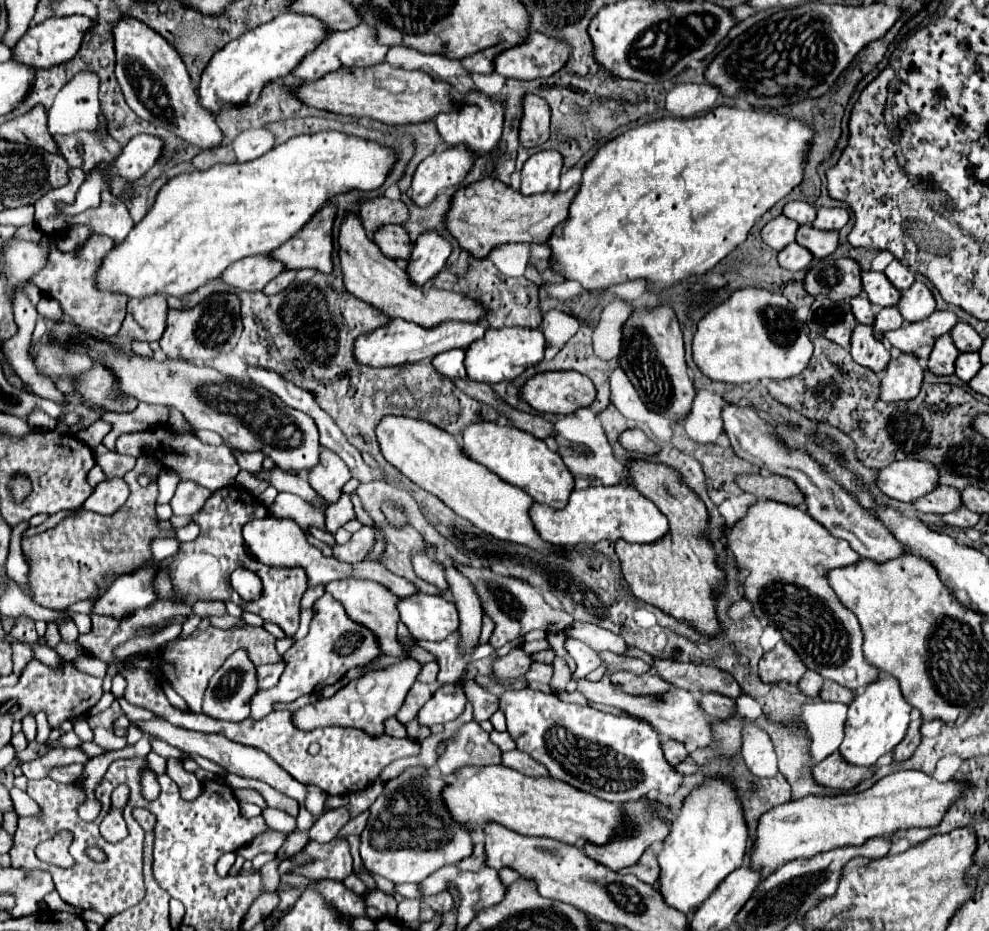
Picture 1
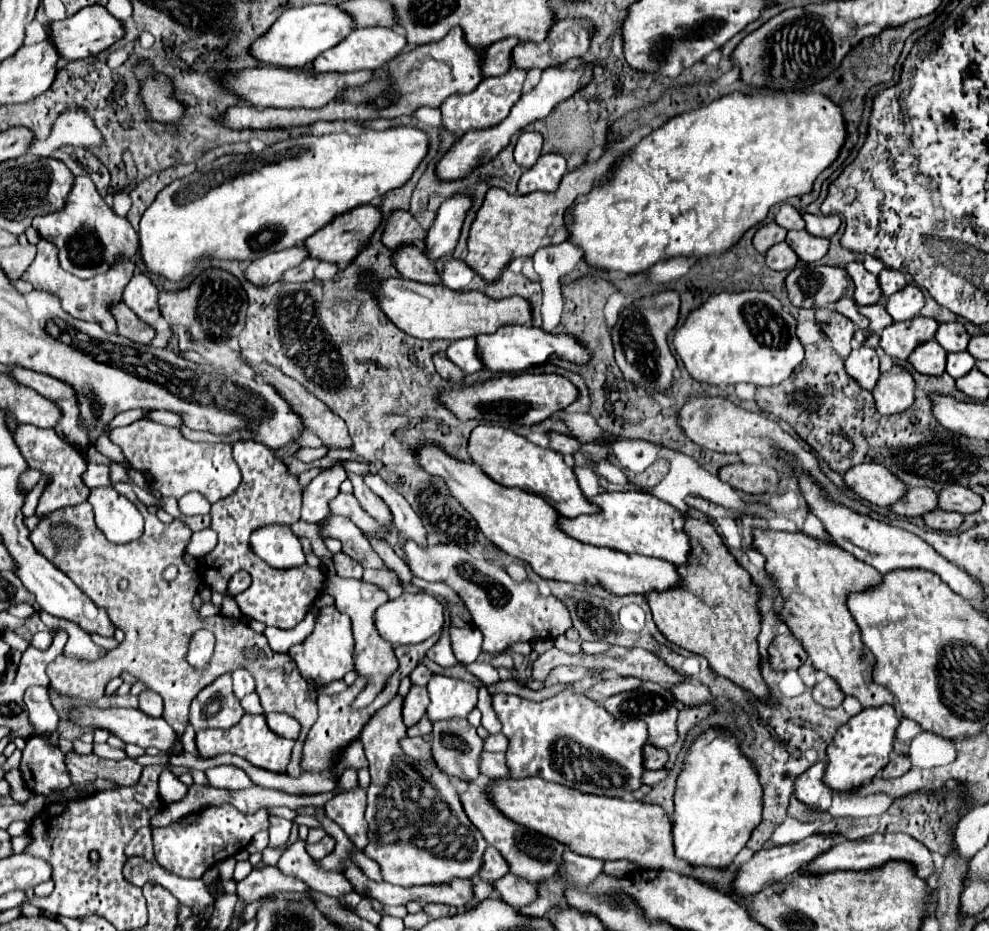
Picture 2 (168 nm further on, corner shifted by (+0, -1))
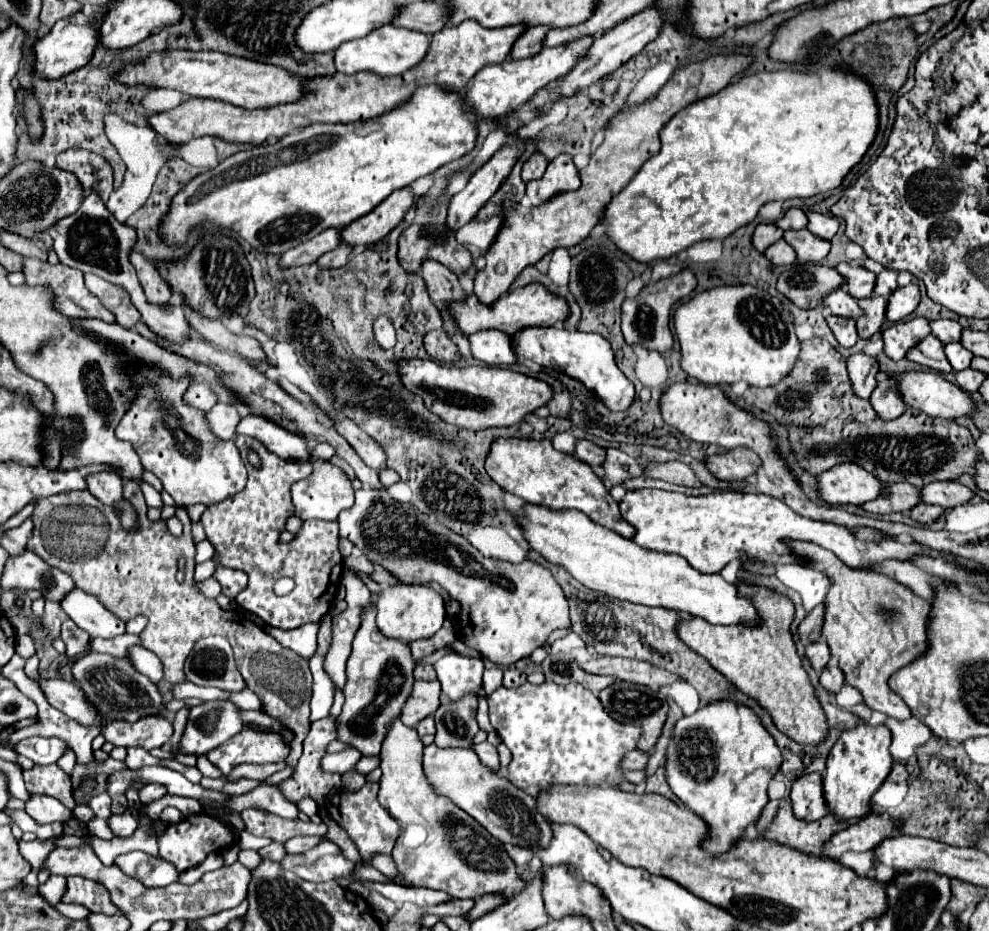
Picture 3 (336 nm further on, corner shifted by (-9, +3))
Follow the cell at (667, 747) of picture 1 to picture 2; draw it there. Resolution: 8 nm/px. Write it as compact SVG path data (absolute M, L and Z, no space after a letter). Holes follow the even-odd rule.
M646 744L644 754L646 754L646 768L648 770L664 768L664 764L668 762L668 752L664 748L656 748L652 744Z

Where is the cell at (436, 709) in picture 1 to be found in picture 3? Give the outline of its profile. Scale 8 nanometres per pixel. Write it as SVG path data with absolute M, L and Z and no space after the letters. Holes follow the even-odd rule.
M451 652L435 662L435 670L443 694L449 700L455 700L467 692L479 690L485 666L481 658L465 658L461 654Z

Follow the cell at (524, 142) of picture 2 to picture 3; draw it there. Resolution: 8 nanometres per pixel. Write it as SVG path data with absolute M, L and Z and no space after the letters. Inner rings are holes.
M541 154L531 156L531 158L523 164L523 174L521 174L521 176L523 176L523 182L541 178L543 172L545 172L545 168L547 168L547 160L545 160Z

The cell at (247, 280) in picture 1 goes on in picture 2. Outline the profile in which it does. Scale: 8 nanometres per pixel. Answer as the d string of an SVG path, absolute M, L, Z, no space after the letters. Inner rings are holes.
M294 246L294 248L282 250L282 252L274 252L270 256L264 256L264 258L250 262L248 268L244 270L244 276L254 286L274 284L280 280L282 272L298 266L306 256L308 256L308 252L304 246Z

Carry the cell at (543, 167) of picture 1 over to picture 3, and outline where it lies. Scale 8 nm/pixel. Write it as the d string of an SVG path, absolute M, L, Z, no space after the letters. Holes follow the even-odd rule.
M561 154L549 162L547 172L539 180L527 182L527 198L533 206L541 206L543 202L551 200L553 196L569 190L577 190L581 184L579 170L573 164L569 154Z

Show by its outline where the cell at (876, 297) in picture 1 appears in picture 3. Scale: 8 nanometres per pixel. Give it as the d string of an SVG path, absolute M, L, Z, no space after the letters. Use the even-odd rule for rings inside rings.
M841 262L835 266L835 270L845 278L847 284L847 292L851 292L853 298L867 298L873 294L873 286L875 286L875 274L869 272L863 266L857 264L849 264L849 262Z

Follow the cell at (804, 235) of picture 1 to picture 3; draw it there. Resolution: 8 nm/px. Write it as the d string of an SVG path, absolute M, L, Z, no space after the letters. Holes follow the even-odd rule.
M807 228L787 230L783 234L783 240L797 252L799 262L819 262L829 254L829 248L831 248L827 240L819 240L817 236L811 236Z

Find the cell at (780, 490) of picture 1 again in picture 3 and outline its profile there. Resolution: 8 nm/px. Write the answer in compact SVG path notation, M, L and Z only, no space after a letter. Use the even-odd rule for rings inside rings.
M733 448L727 452L719 452L707 456L703 462L715 478L727 482L745 480L747 476L755 474L755 468L759 468L759 456L755 456L755 452L751 452L749 448Z

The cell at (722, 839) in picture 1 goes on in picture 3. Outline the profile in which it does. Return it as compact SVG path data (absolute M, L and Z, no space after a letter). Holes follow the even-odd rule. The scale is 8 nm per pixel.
M733 700L709 702L697 712L677 720L665 758L665 778L669 788L711 828L711 838L705 844L707 852L711 854L727 852L727 848L731 848L731 844L743 836L745 828L761 816L761 810L767 804L769 782L781 766L781 750L777 748L773 736L761 724L761 718L749 706L737 704Z

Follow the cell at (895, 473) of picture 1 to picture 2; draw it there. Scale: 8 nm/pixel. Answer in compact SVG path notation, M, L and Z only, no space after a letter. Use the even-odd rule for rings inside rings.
M858 464L844 474L844 482L876 506L892 506L908 492L908 484L882 464Z

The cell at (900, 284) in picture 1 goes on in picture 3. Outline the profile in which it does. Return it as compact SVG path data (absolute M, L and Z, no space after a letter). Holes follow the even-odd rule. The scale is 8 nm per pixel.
M883 270L879 276L877 276L877 282L875 282L875 288L873 288L873 294L877 296L883 296L883 298L889 298L891 292L897 288L897 272L895 270Z

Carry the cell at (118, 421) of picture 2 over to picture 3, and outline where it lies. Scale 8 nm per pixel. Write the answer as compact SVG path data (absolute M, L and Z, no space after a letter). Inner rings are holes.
M195 380L187 392L187 402L199 410L211 410L217 404L217 396L205 380Z

